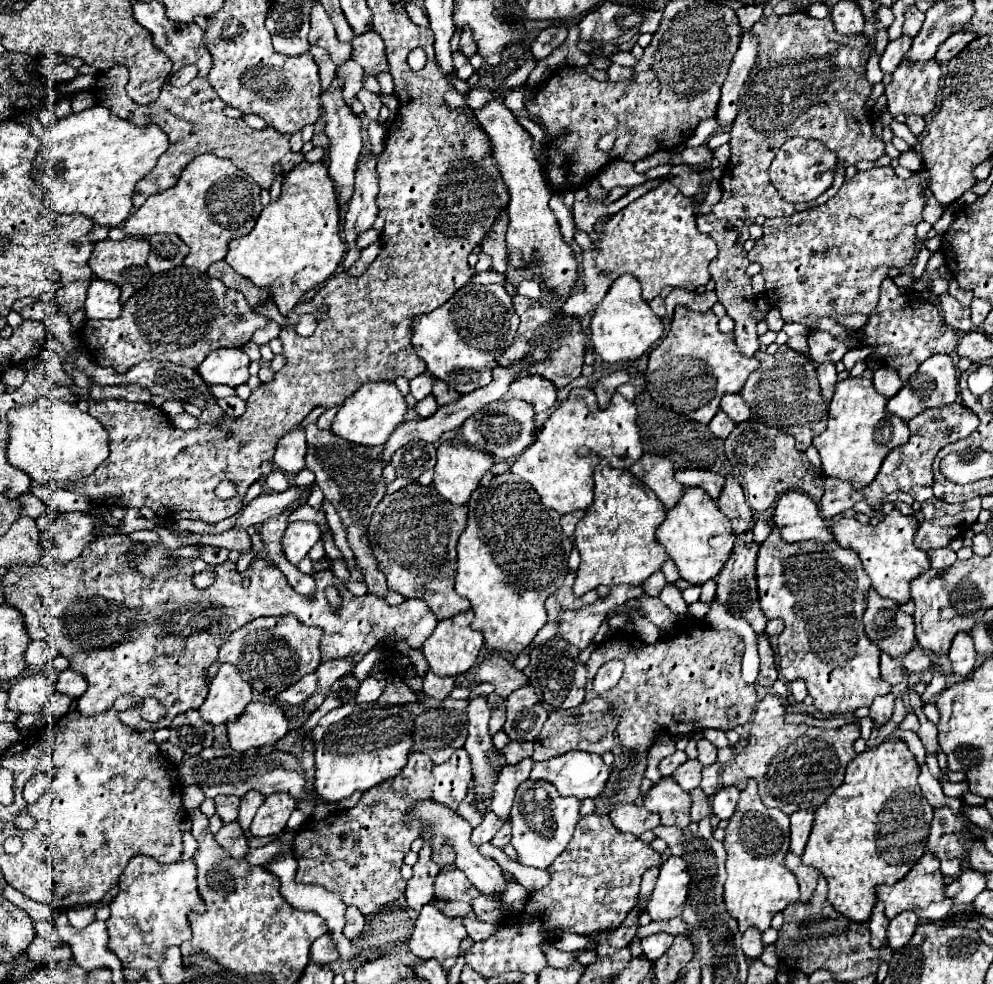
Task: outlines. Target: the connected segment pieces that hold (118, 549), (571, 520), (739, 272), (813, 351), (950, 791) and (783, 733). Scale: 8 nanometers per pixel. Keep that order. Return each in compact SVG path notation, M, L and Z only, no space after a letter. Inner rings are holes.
M100 536L94 540L76 560L70 560L66 564L42 564L42 566L20 566L18 570L12 570L4 576L4 596L6 604L18 608L24 614L26 632L32 640L44 640L58 648L62 656L70 660L70 668L76 672L82 672L88 678L88 690L78 698L78 710L82 716L92 716L106 712L114 706L114 700L122 694L134 694L138 698L154 696L160 704L166 708L166 716L156 724L140 724L138 712L140 708L130 708L126 712L120 712L120 720L130 724L132 728L144 728L144 730L156 730L156 728L168 728L174 720L174 716L200 708L208 694L208 678L206 670L218 660L220 646L228 640L228 636L248 624L248 620L260 618L260 616L286 616L294 614L300 622L308 626L322 628L322 642L320 642L320 654L324 660L338 660L338 658L352 658L354 662L360 662L370 650L380 648L386 638L386 646L390 646L390 634L394 632L398 638L402 638L412 650L420 650L424 640L432 634L438 620L430 612L424 600L404 600L400 606L386 604L384 598L374 594L354 596L344 582L334 578L332 570L318 572L322 574L322 582L316 580L316 590L312 596L300 596L296 590L286 582L284 574L268 564L262 558L254 558L248 566L248 570L238 572L236 564L226 560L224 564L210 566L210 570L216 574L216 582L206 588L198 590L192 582L194 576L194 558L178 558L180 564L176 570L162 570L154 578L144 578L138 570L134 570L126 558L126 552L134 548L136 542L128 536ZM242 580L250 580L250 586L244 588ZM328 584L334 584L344 602L340 610L334 610L328 606L328 600L324 596L324 588Z
M582 510L572 512L572 514L564 514L564 516L562 516L562 530L568 534L568 538L572 538L574 528L576 528L576 524L578 524L578 520L580 520L582 516L584 516Z
M712 214L698 216L696 226L698 226L700 232L706 232L708 236L712 236L716 240L718 248L720 248L718 256L710 262L710 274L712 274L712 280L716 282L718 302L726 308L728 316L734 318L734 322L736 322L734 338L736 338L736 344L738 344L740 352L744 356L754 356L760 350L760 342L758 342L758 334L756 334L756 320L752 318L754 294L752 294L752 286L750 286L750 276L746 274L746 268L750 264L748 258L746 258L746 250L744 250L744 242L750 238L748 236L748 226L740 218L718 220Z
M812 332L808 336L808 344L810 344L810 358L816 364L826 364L826 362L836 364L848 352L846 344L844 342L838 342L828 332Z
M942 770L942 774L940 774L940 784L942 784L942 790L944 790L944 794L946 796L950 796L950 798L962 798L962 794L968 790L966 788L966 782L958 782L958 784L952 784L950 780L948 780L948 776L946 776L946 770Z
M768 694L760 700L754 710L754 719L748 730L748 744L746 748L722 770L722 786L734 786L738 790L746 788L746 782L754 778L758 782L758 792L762 802L768 808L780 808L786 814L792 814L800 808L818 808L828 800L828 796L840 788L844 782L844 770L850 760L854 760L854 742L860 738L860 722L844 724L836 730L816 728L808 724L790 724L785 721L786 707L781 699L774 694Z

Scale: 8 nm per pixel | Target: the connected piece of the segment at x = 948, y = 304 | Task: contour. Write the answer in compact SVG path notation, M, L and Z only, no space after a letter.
M942 294L938 300L940 300L942 316L944 316L944 320L946 320L946 324L950 328L954 328L960 334L968 334L970 330L974 330L974 324L970 320L970 310L968 308L960 306L960 302L956 302L950 294Z

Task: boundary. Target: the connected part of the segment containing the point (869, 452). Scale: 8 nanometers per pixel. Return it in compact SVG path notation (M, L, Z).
M864 370L858 378L846 378L836 384L828 412L828 428L814 438L824 474L848 480L854 488L868 486L876 478L884 458L910 438L906 422L886 412L888 398L876 392L872 376L872 370Z

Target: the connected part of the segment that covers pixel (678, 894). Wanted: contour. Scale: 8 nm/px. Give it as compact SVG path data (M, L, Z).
M670 856L662 868L646 912L654 922L670 920L682 914L690 888L688 866L678 856Z

